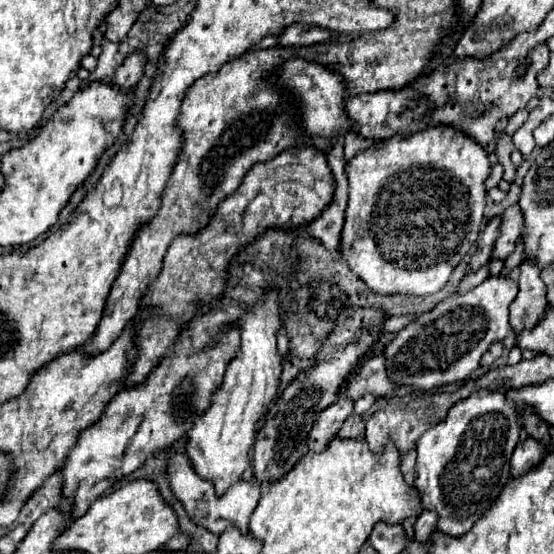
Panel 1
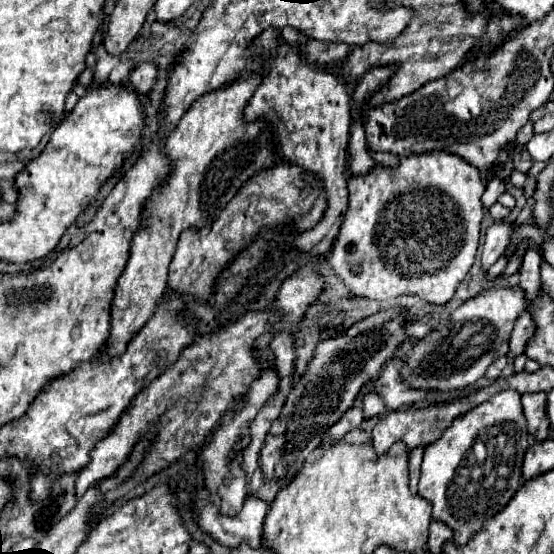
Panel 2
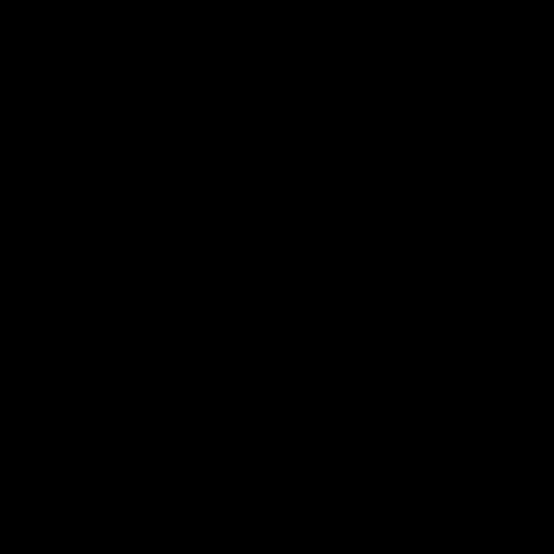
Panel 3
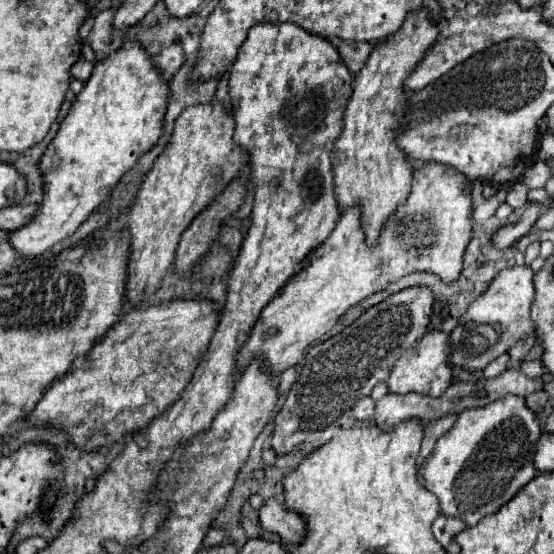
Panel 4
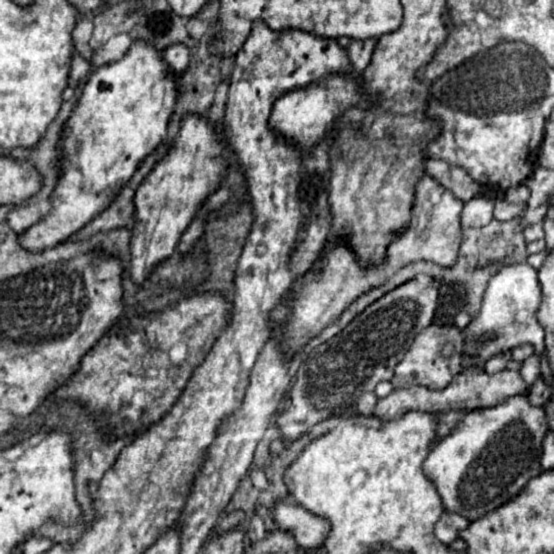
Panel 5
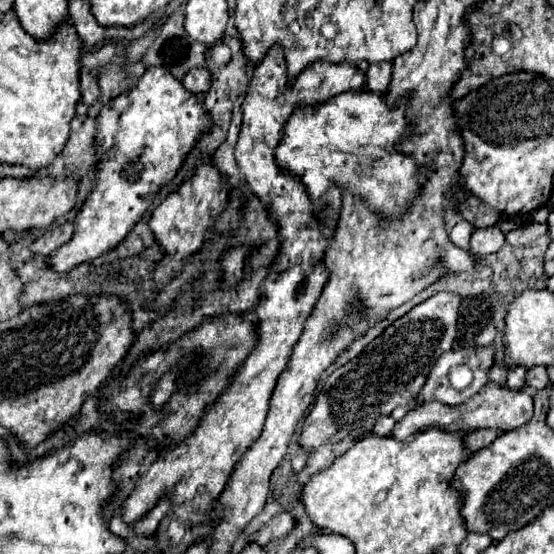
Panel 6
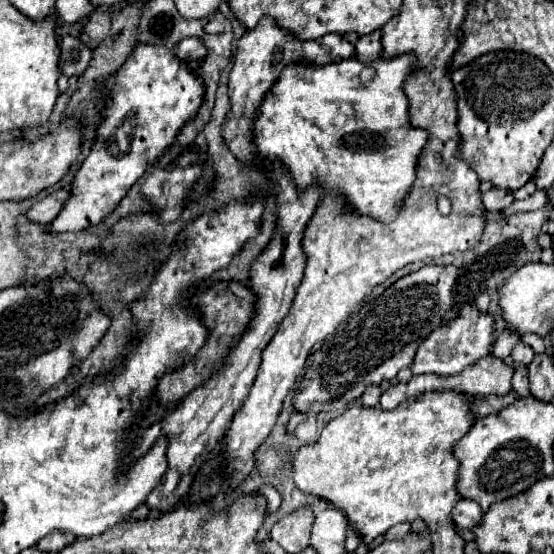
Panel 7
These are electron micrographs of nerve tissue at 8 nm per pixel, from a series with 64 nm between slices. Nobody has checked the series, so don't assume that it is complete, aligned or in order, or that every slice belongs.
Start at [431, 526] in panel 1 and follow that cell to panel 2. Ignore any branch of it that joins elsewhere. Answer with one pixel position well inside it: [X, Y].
[439, 533]

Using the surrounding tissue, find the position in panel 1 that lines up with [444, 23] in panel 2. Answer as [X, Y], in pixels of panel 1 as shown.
[445, 9]

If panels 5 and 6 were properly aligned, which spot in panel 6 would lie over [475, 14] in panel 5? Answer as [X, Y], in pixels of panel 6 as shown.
[489, 40]

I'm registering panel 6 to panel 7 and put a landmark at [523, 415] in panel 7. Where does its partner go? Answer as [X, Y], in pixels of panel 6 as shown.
[538, 440]

